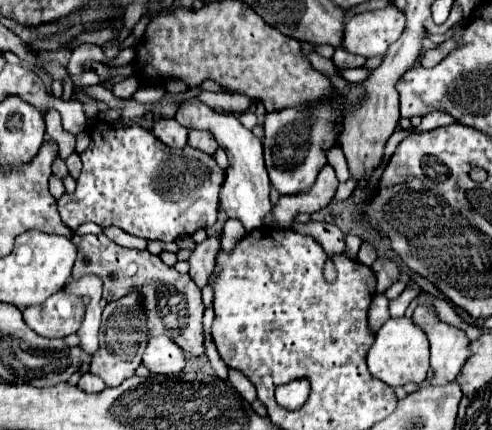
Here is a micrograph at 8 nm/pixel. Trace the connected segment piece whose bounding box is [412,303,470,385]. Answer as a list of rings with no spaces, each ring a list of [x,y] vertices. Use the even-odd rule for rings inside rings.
[[[428,303],[416,307],[412,321],[424,329],[430,341],[430,367],[434,373],[430,385],[452,383],[460,375],[464,359],[468,359],[470,339],[462,329],[440,321]]]

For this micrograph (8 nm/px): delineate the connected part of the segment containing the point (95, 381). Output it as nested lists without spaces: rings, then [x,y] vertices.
[[[84,373],[84,375],[80,377],[80,381],[78,381],[78,387],[84,389],[86,393],[98,393],[98,391],[102,391],[106,385],[104,385],[104,381],[102,381],[100,377],[96,377],[96,375],[92,375],[92,373]]]

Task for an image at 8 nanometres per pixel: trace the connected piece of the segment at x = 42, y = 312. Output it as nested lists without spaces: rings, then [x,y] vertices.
[[[58,291],[44,303],[26,307],[22,315],[28,327],[42,337],[68,337],[80,329],[84,319],[84,301],[72,293]]]

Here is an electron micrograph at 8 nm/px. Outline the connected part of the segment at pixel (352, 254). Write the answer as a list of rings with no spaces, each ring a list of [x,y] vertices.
[[[348,234],[345,237],[345,241],[346,241],[345,255],[350,259],[356,260],[360,246],[362,244],[362,240],[358,236]]]

